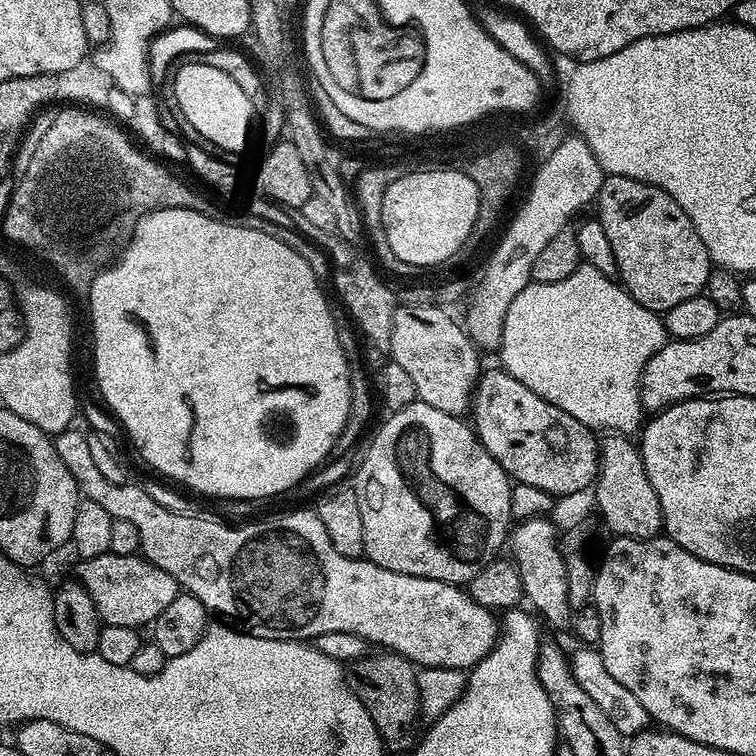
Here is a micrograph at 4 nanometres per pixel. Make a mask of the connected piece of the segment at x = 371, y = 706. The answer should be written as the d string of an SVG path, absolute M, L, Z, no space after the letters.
M377 651L375 654L363 656L360 660L352 661L350 665L350 683L352 691L366 706L374 726L380 731L381 740L389 749L396 752L411 749L414 740L408 735L412 732L416 720L421 719L420 700L418 692L417 665L400 656L396 652Z

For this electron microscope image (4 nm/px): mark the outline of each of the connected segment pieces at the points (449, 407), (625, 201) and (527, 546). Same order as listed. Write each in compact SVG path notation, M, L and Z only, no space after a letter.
M434 305L397 307L386 352L392 355L391 363L410 374L419 400L451 416L463 417L471 409L472 393L482 371L481 353L467 331L444 312L443 307Z
M605 175L600 187L599 204L598 219L602 230L606 230L610 250L614 250L619 283L632 295L634 302L646 306L646 310L663 314L678 306L678 302L686 302L686 298L703 293L708 275L714 270L713 262L708 257L706 246L702 246L702 238L698 238L698 230L694 230L682 206L678 206L666 190L634 178Z
M542 516L533 520L519 521L510 532L510 548L512 544L513 552L511 555L522 578L524 600L533 604L531 607L535 615L540 618L545 616L554 627L568 630L572 627L574 609L567 596L566 564L563 562L563 554L560 550L561 541L552 522L551 519Z

